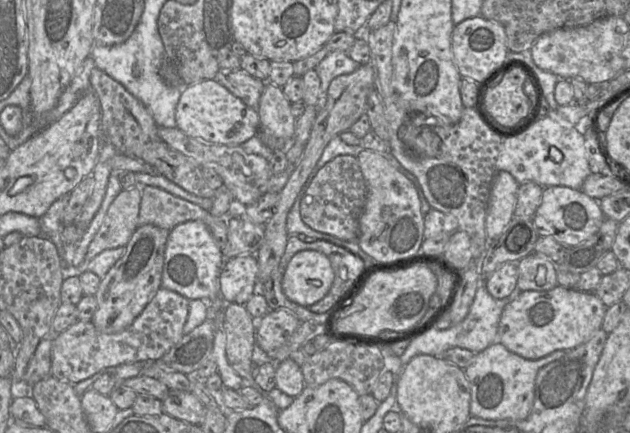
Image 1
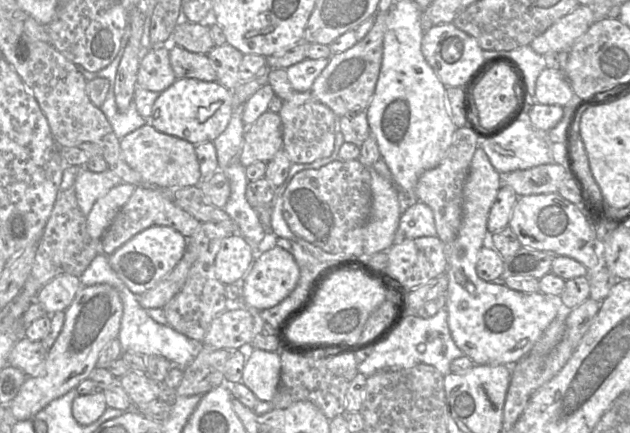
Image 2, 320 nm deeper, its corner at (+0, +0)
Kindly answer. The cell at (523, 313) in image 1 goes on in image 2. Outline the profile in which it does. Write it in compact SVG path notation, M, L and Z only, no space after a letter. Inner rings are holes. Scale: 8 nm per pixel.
M478 147L463 187L462 223L456 239L446 245L448 326L455 344L475 365L513 366L530 352L558 315L547 294L511 290L502 281L484 281L476 272L478 253L488 232L488 215L502 185L501 174Z

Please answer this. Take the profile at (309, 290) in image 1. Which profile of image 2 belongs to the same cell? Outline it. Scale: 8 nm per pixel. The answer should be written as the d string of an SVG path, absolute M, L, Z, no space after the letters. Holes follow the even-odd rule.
M276 246L263 252L243 277L243 302L259 311L272 308L291 294L299 277L292 254Z

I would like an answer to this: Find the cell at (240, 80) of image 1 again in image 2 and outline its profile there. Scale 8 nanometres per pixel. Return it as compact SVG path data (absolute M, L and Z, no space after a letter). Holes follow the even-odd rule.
M169 44L170 64L178 78L195 78L206 82L217 81L217 74L206 54L193 53Z

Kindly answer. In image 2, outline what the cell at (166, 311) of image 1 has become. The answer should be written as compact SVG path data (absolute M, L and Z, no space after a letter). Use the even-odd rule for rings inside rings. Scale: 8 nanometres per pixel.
M23 337L10 351L8 365L22 370L28 377L42 377L46 374L48 350L41 341Z

